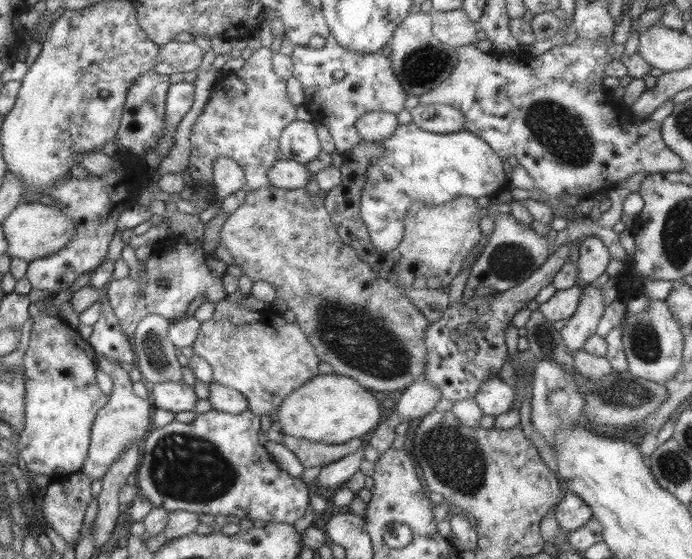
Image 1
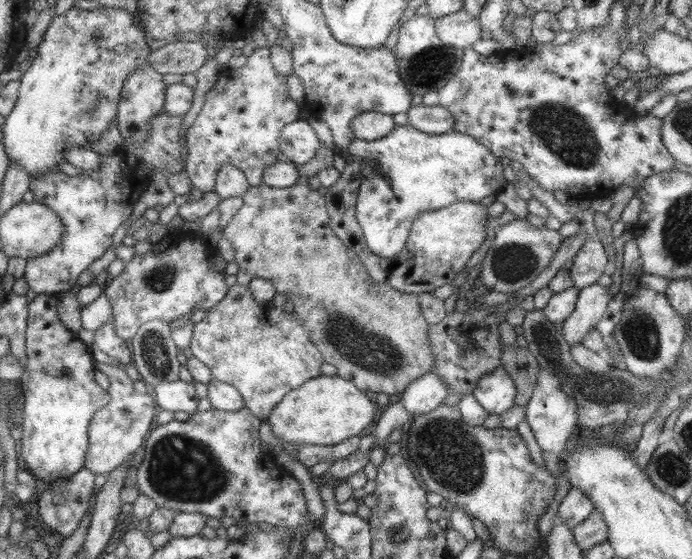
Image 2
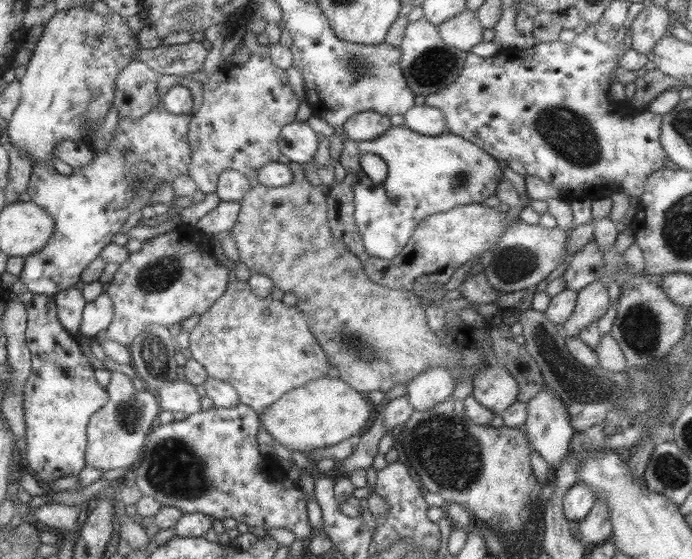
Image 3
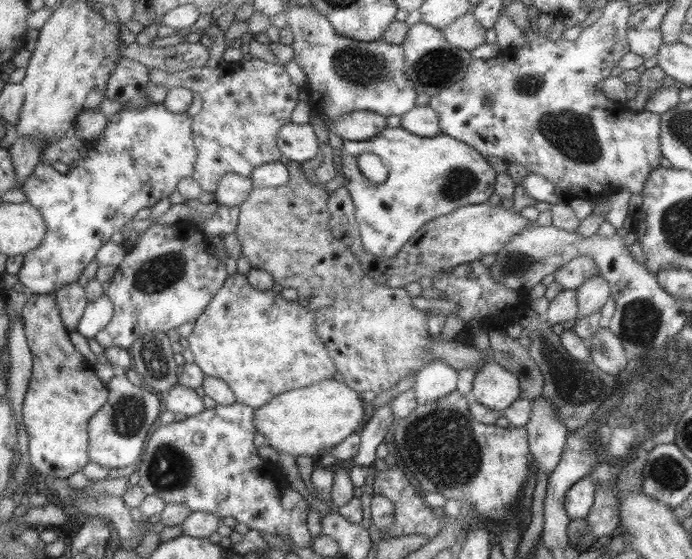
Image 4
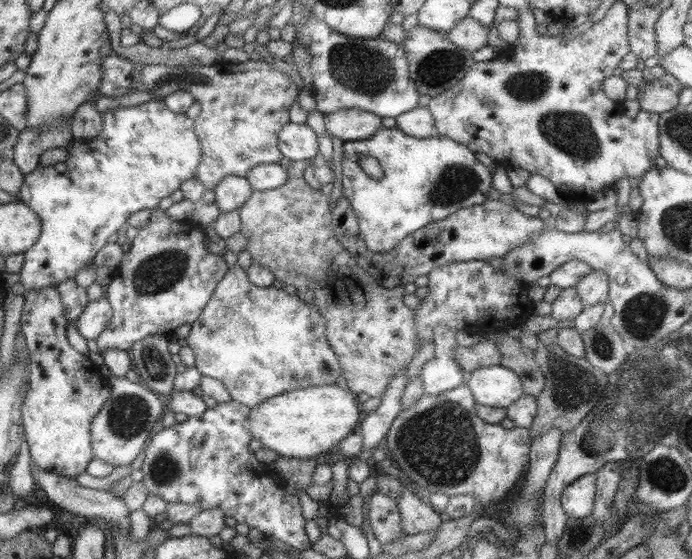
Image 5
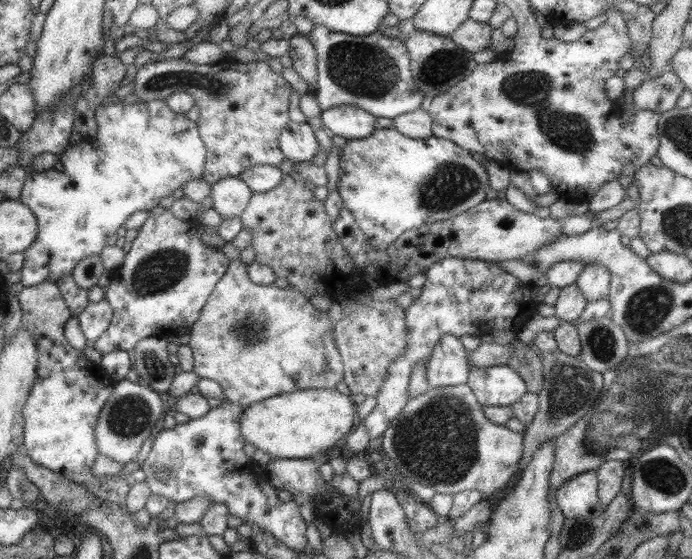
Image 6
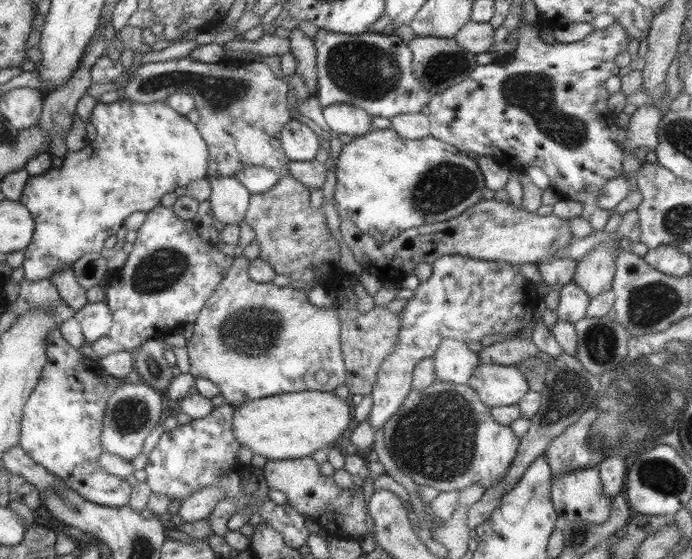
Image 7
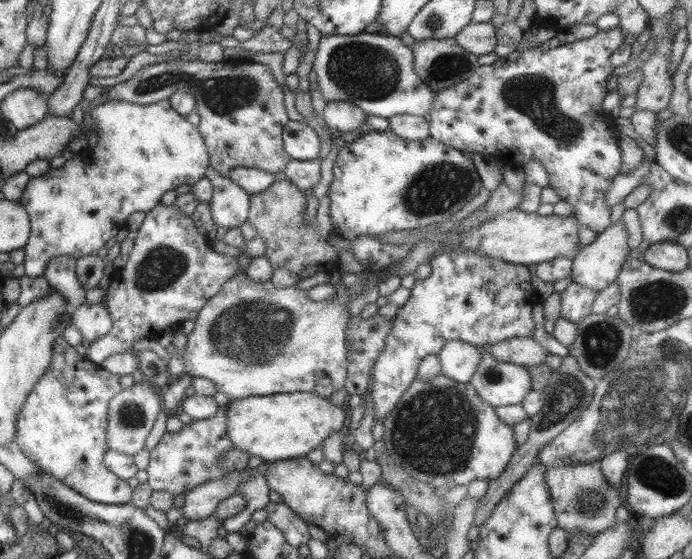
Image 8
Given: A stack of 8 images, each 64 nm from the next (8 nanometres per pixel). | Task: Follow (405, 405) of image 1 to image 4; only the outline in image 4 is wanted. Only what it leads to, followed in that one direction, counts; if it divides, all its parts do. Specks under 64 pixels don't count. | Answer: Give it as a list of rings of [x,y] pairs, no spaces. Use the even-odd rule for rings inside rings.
[[[440,360],[426,362],[414,375],[417,405],[437,400],[456,388],[457,370]]]

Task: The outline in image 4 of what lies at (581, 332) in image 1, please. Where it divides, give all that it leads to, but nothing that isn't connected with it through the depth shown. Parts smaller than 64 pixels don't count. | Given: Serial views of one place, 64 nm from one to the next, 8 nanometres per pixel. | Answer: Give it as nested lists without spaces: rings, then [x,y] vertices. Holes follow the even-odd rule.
[[[599,274],[587,277],[576,289],[577,315],[566,327],[573,332],[573,326],[579,318],[585,318],[589,314],[601,312],[610,293],[608,282]]]

